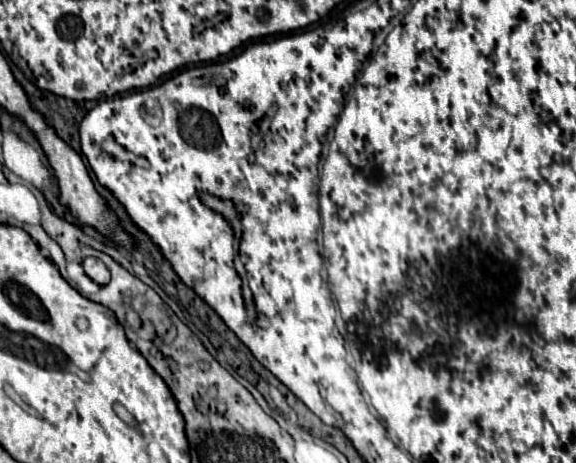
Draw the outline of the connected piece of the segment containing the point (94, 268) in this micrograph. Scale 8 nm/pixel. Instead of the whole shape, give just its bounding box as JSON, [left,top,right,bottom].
[82,257,110,285]

